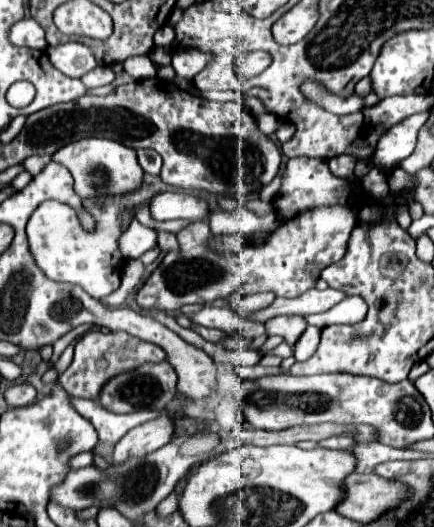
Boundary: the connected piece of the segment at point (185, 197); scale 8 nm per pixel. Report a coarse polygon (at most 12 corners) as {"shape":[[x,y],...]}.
{"shape":[[168,191],[154,197],[156,221],[202,221],[208,203],[198,195]]}

